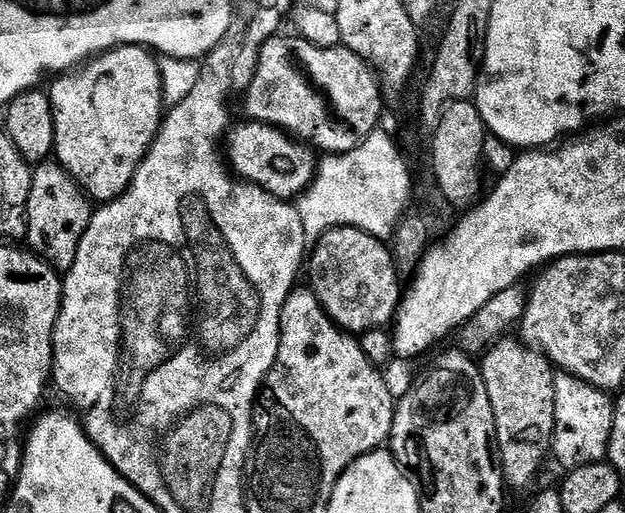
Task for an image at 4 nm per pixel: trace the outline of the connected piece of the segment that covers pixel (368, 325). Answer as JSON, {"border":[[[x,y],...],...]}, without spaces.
{"border":[[[335,227],[321,235],[315,246],[310,263],[310,285],[335,325],[354,335],[387,326],[397,312],[402,295],[396,287],[390,265],[392,255],[386,251],[386,245],[362,230]]]}

